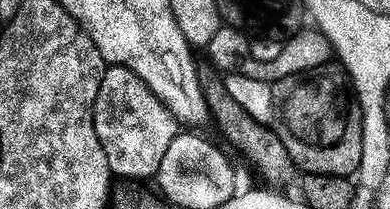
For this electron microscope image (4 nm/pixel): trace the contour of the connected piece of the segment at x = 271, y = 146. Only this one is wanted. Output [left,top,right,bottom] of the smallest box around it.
[197,63,295,190]

